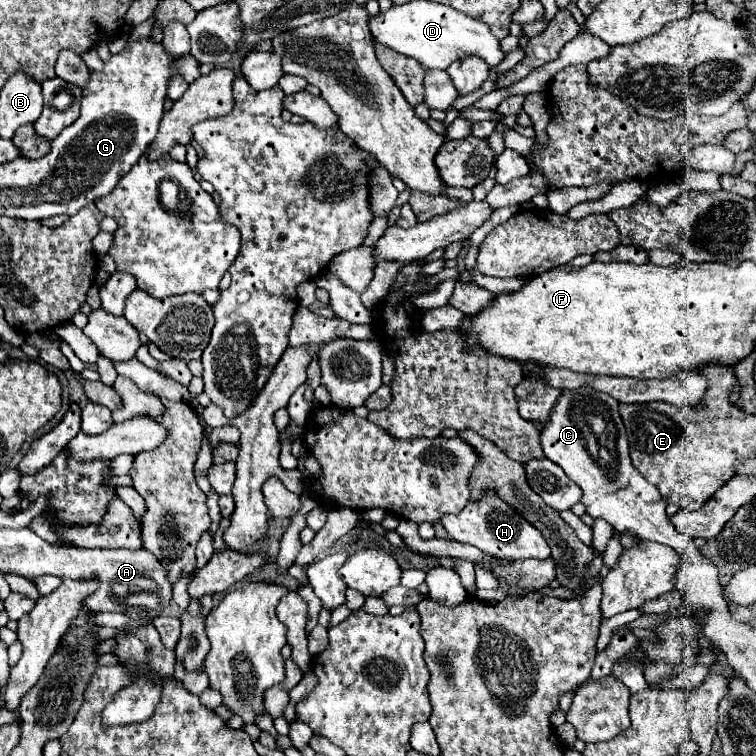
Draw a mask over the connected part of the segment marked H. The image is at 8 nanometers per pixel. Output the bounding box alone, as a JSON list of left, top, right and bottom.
[442,495,550,559]

